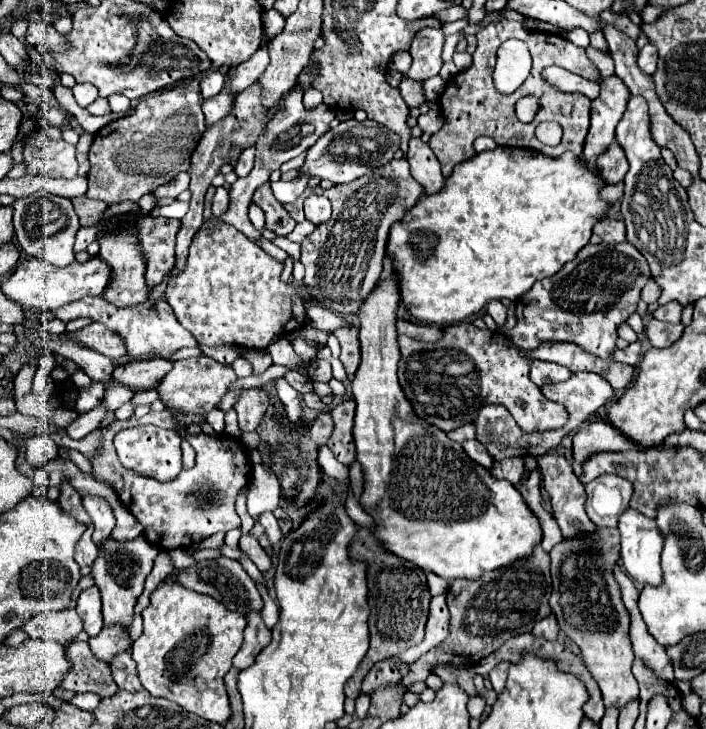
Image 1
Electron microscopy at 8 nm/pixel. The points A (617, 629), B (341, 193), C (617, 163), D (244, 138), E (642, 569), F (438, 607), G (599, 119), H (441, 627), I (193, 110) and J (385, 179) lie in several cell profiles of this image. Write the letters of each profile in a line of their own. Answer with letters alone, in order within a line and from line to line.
A
B J
C
D
E
F H
G
I

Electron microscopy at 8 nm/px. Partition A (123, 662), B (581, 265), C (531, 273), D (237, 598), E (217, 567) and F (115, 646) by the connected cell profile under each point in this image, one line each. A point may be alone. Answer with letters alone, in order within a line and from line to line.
A
B
C
D E
F

